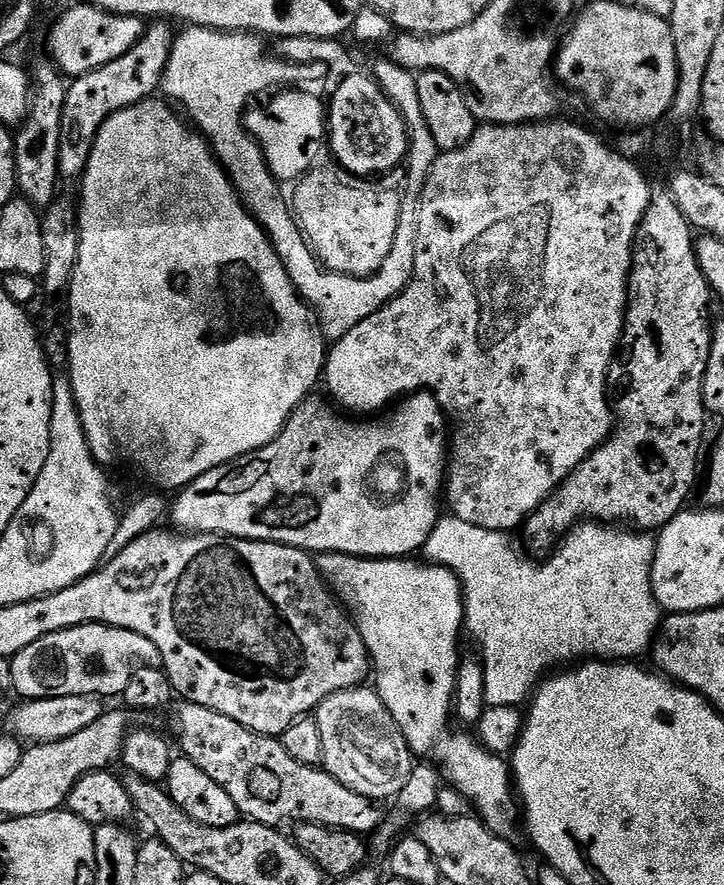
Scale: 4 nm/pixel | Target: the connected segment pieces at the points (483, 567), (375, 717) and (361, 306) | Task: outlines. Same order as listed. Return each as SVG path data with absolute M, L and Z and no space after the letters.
M444 514L422 549L431 563L449 568L460 579L466 632L480 647L478 656L484 666L487 707L523 705L557 666L568 666L585 658L632 662L651 649L662 623L662 609L652 593L655 535L644 530L621 530L599 522L581 522L551 555L541 559L544 560L541 564L524 560L525 553L512 545L512 538L509 533L470 526L470 522L462 522L462 518Z
M361 686L342 690L338 694L330 694L317 706L314 719L318 722L318 730L322 730L322 750L324 758L322 767L329 772L342 786L354 790L354 794L362 794L366 798L377 802L385 802L391 798L399 797L402 786L406 786L406 778L410 778L414 753L408 747L402 730L398 730L398 722L386 710L382 698L371 687Z
M188 26L183 30L185 32L181 36L179 33L172 41L170 58L166 62L159 91L165 92L163 95L169 101L177 100L172 102L179 105L185 113L188 111L192 115L191 123L212 145L212 153L232 179L240 199L248 207L252 217L264 228L265 234L272 239L272 245L282 266L286 266L286 274L290 274L290 282L296 287L304 303L315 312L325 337L332 342L341 340L346 334L350 334L350 330L354 330L354 326L358 326L358 322L370 318L370 314L382 310L382 306L390 303L407 286L414 274L416 206L428 172L438 155L434 138L426 126L426 118L422 118L416 76L388 58L374 65L378 82L395 96L399 108L409 112L409 118L406 119L410 137L408 145L414 150L414 156L408 164L408 189L403 189L402 192L398 234L394 238L394 250L390 250L390 258L382 262L382 270L378 270L373 276L347 276L329 272L313 254L300 225L296 222L296 217L292 214L285 193L284 196L280 193L281 182L272 176L260 145L245 127L246 109L249 107L248 99L251 96L256 96L267 88L276 88L279 84L304 86L307 80L316 80L320 75L325 75L324 65L290 64L272 54L256 56L258 36L255 32L199 26Z

